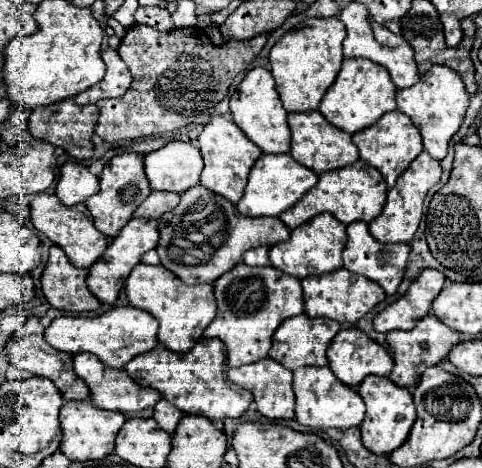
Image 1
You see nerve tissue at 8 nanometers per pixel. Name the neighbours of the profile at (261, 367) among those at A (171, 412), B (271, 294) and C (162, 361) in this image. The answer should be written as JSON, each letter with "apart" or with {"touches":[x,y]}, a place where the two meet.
{"A":"apart","B":{"touches":[249,363]},"C":{"touches":[240,387]}}

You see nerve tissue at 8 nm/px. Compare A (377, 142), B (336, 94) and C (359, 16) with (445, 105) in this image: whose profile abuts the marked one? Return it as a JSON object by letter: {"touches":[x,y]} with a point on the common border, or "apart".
{"A":{"touches":[414,125]},"B":{"touches":[395,99]},"C":{"touches":[410,85]}}

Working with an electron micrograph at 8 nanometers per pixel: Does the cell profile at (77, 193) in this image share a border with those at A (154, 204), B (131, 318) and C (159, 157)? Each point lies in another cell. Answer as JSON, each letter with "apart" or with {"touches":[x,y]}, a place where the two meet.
{"A":"apart","B":"apart","C":"apart"}

